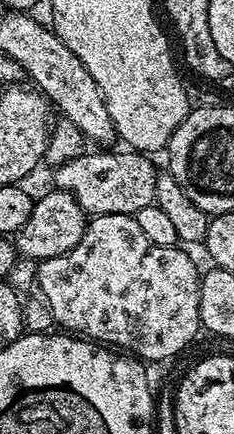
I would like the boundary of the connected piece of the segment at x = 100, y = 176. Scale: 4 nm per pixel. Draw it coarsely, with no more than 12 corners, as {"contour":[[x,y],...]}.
{"contour":[[141,152],[80,154],[52,185],[86,215],[154,205],[158,167]]}

